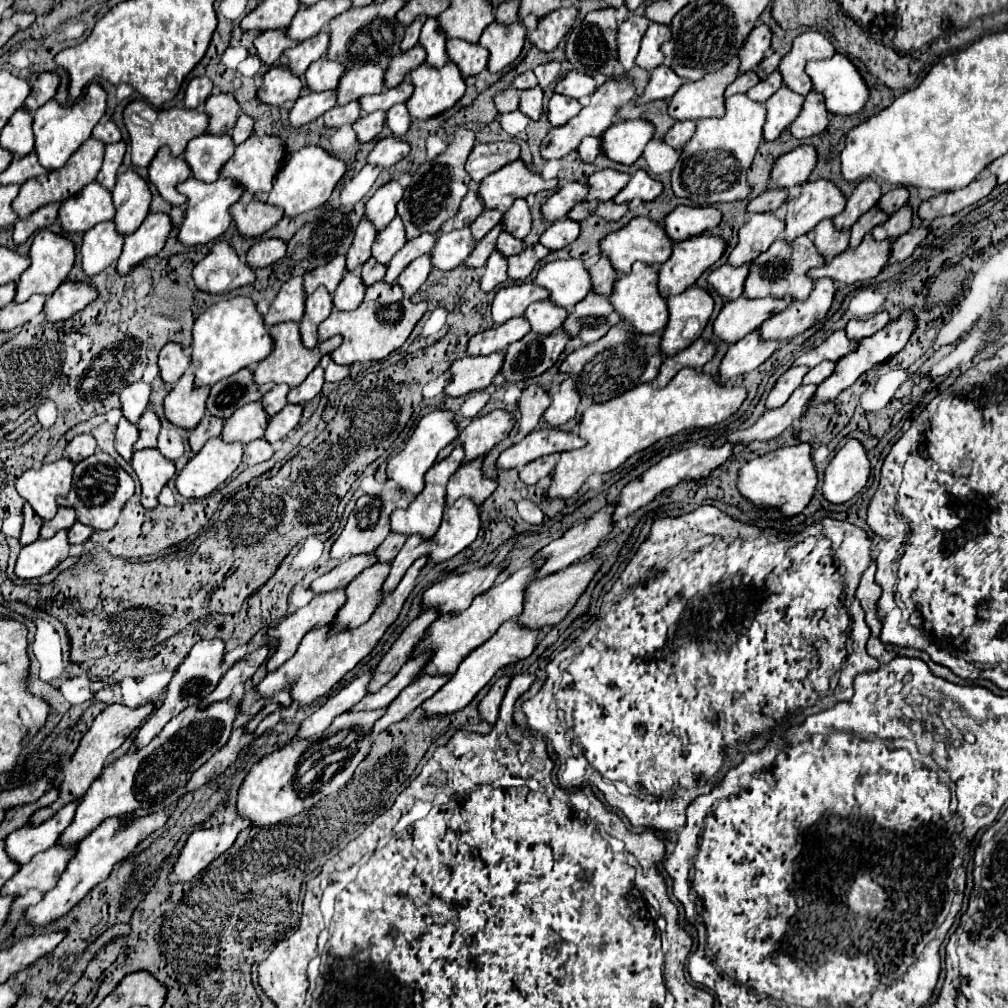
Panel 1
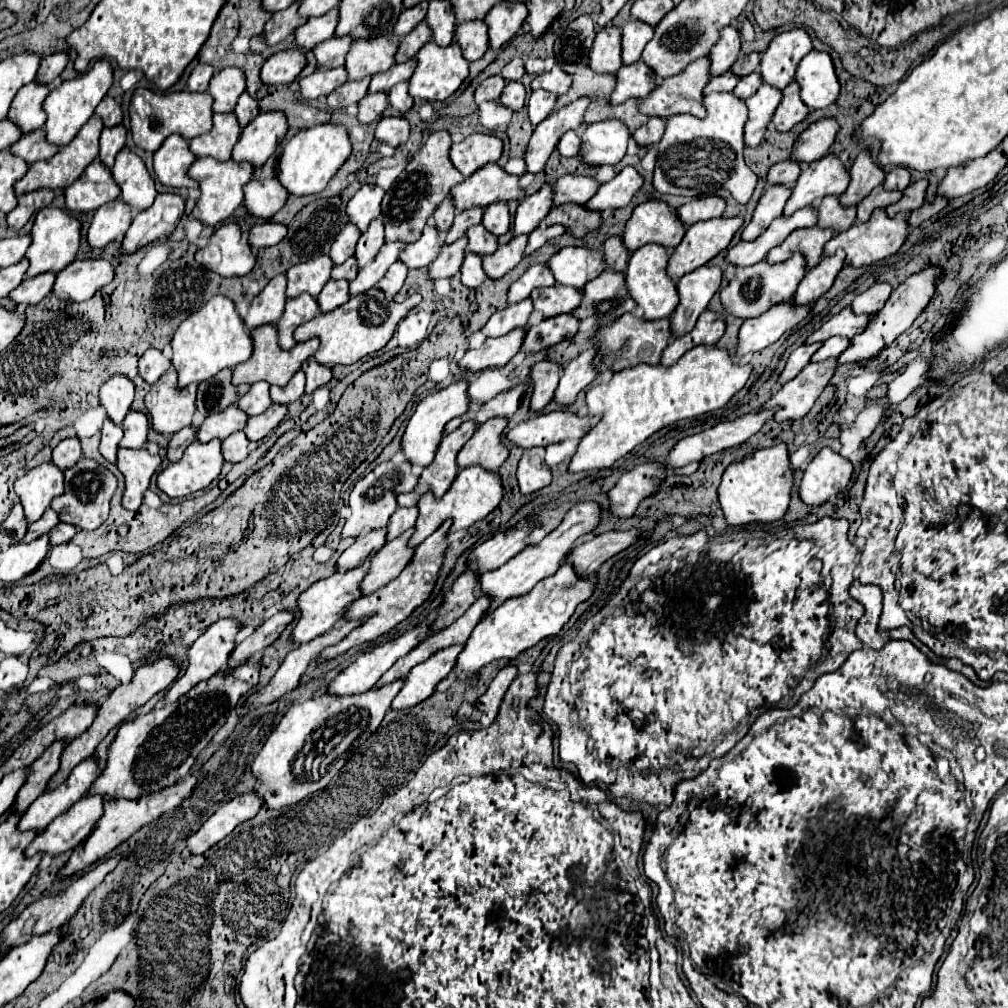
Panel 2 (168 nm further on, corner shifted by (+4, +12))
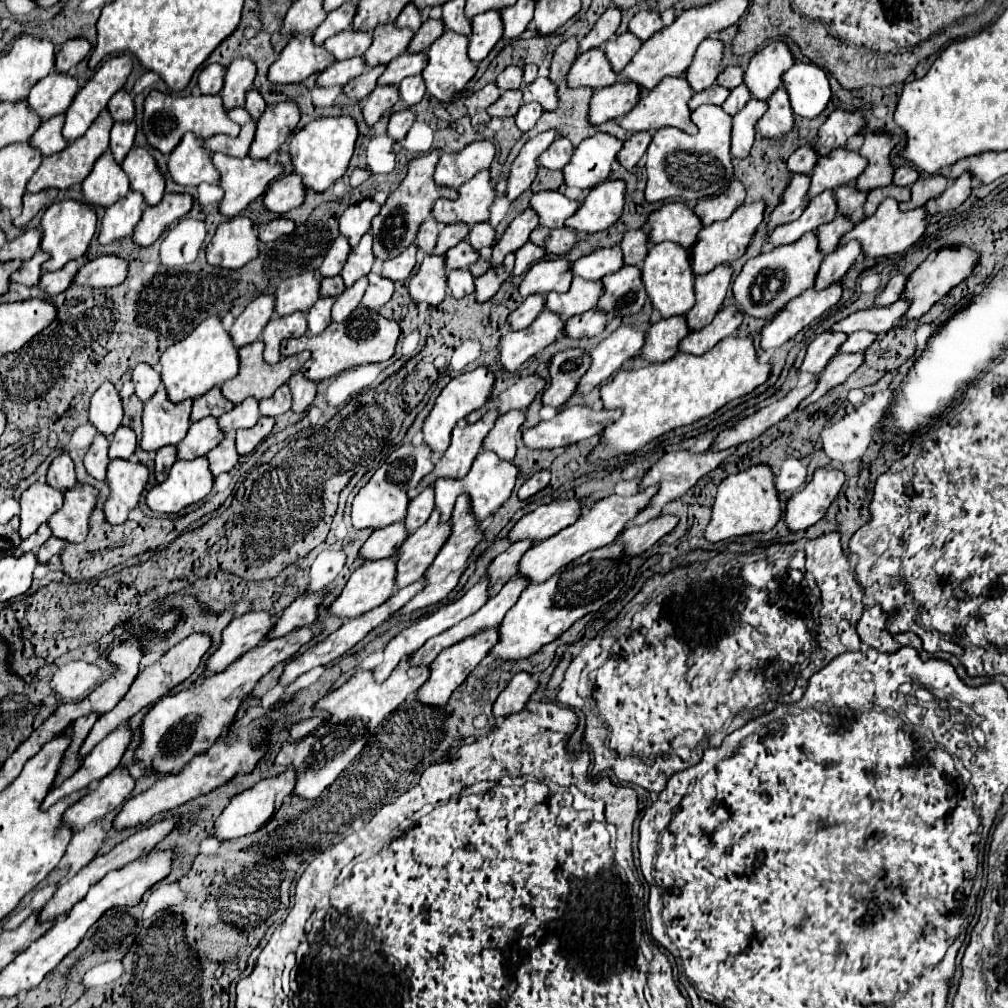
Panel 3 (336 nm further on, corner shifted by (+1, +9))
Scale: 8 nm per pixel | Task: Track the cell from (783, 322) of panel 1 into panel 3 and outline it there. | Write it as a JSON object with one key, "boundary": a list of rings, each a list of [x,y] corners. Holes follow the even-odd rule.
{"boundary":[[[849,241],[845,245],[839,245],[833,253],[825,255],[819,275],[815,279],[815,289],[823,289],[823,287],[839,281],[849,271],[849,267],[855,263],[859,253],[861,253],[859,241]]]}

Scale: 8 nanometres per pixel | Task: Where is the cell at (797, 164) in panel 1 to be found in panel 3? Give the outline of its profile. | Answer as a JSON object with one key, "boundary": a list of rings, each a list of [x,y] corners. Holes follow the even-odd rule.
{"boundary":[[[833,111],[827,121],[819,129],[819,141],[815,143],[815,149],[819,155],[827,155],[833,151],[833,147],[845,147],[847,139],[851,135],[861,133],[867,127],[867,121],[861,111]]]}

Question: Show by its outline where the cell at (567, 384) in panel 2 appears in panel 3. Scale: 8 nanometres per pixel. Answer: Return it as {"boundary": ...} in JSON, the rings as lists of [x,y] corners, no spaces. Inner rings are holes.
{"boundary":[[[621,325],[613,331],[605,341],[601,341],[595,349],[591,349],[591,367],[579,381],[577,391],[589,393],[593,387],[607,381],[621,365],[633,359],[645,343],[645,333],[635,325]]]}

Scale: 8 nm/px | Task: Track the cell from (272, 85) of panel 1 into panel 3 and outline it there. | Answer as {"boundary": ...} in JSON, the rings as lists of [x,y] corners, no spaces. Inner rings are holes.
{"boundary":[[[291,37],[279,53],[279,59],[269,67],[269,81],[301,83],[309,75],[325,71],[333,61],[335,57],[327,53],[323,45],[315,45],[311,37]]]}

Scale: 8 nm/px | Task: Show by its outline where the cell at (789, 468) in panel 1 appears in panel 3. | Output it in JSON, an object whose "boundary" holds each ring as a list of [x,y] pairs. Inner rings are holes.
{"boundary":[[[755,465],[747,471],[729,475],[719,485],[719,491],[713,503],[713,515],[709,525],[705,527],[703,537],[709,543],[719,543],[739,535],[751,535],[751,533],[773,529],[773,525],[781,519],[781,503],[779,503],[779,495],[775,491],[773,479],[775,477],[767,465]]]}

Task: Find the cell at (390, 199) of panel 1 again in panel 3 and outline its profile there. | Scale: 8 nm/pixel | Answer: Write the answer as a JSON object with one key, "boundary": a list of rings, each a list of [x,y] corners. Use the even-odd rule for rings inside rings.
{"boundary":[[[363,199],[345,209],[339,217],[339,233],[349,239],[349,245],[355,247],[359,239],[371,229],[371,219],[379,213],[379,205],[371,199]]]}

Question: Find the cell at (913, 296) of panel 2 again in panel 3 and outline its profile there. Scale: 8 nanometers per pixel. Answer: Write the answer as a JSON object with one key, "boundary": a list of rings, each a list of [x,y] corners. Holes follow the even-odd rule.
{"boundary":[[[963,245],[963,247],[943,247],[939,251],[933,251],[909,277],[909,283],[903,291],[903,299],[911,301],[911,307],[909,311],[905,313],[903,321],[909,321],[909,319],[919,319],[923,317],[941,297],[945,297],[955,285],[963,283],[975,269],[975,265],[979,263],[979,253],[973,251],[971,247]]]}

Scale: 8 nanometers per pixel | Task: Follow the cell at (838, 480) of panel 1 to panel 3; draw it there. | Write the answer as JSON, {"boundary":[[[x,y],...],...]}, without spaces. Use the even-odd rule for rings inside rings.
{"boundary":[[[825,467],[817,469],[809,485],[805,485],[805,489],[787,499],[783,515],[787,529],[793,533],[805,531],[819,519],[823,519],[827,507],[833,503],[843,483],[845,483],[843,471]]]}

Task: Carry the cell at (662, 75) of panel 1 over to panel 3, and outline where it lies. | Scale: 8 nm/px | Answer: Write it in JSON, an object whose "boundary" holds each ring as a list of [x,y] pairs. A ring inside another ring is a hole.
{"boundary":[[[621,83],[593,91],[587,121],[591,125],[601,125],[611,119],[621,119],[627,111],[631,111],[631,107],[635,107],[637,97],[639,87],[621,87]]]}

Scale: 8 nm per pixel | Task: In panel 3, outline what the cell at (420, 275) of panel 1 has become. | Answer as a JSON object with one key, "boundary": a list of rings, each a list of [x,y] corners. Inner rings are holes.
{"boundary":[[[371,271],[367,275],[367,279],[369,279],[369,287],[367,287],[367,291],[365,291],[365,295],[363,295],[359,305],[365,307],[365,309],[377,311],[381,305],[385,305],[391,299],[395,285],[389,279],[383,279],[377,271]]]}

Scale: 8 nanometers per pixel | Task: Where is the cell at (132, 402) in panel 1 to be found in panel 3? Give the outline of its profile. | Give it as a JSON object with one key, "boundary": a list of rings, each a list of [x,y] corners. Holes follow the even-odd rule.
{"boundary":[[[103,383],[91,397],[89,405],[89,423],[97,429],[97,433],[111,437],[123,419],[121,397],[115,391],[113,383]]]}

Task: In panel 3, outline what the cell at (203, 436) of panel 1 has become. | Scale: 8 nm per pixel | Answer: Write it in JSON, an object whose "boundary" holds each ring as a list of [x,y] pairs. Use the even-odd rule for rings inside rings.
{"boundary":[[[161,447],[155,453],[155,481],[161,483],[167,475],[171,465],[177,461],[177,449],[175,447]]]}

